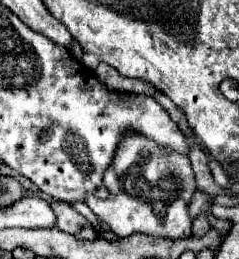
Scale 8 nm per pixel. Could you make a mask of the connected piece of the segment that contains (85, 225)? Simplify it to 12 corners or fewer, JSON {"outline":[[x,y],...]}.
{"outline":[[58,200],[56,226],[82,240],[98,238],[92,224]]}

